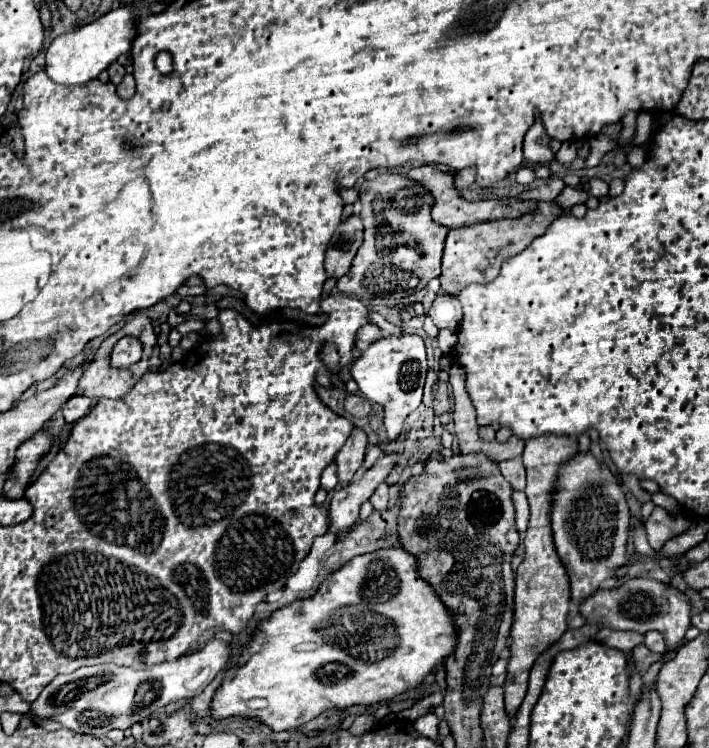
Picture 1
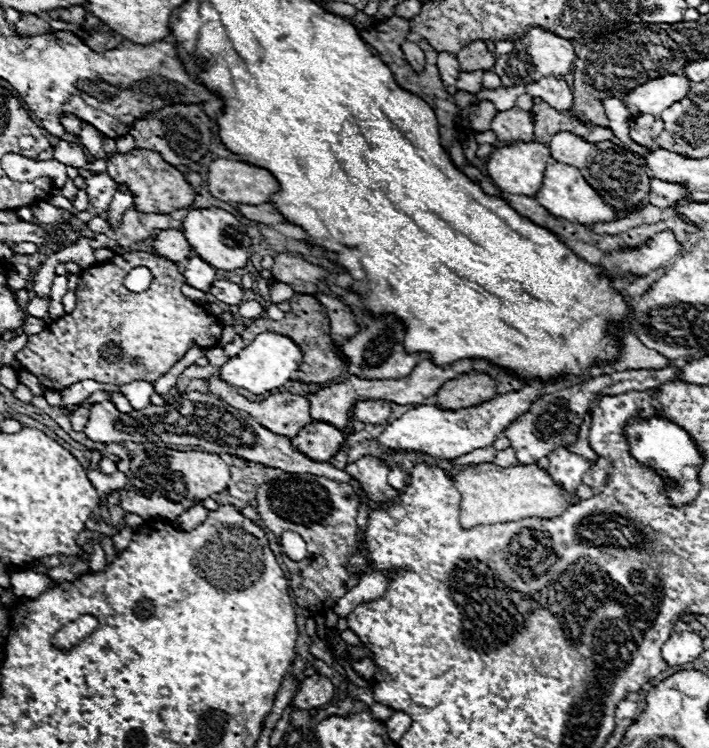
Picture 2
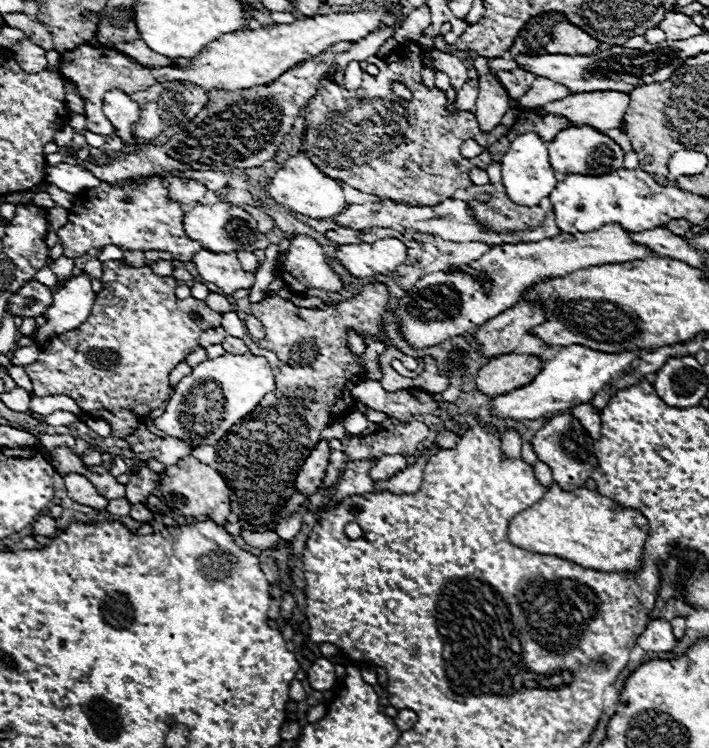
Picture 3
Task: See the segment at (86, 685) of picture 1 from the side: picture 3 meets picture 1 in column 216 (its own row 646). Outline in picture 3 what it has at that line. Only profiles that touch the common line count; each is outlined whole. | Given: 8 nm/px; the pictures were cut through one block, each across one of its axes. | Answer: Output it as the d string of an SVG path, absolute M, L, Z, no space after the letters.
M654 618L648 622L642 636L638 636L638 646L648 652L672 652L676 644L676 636L672 634L672 626L668 620Z

